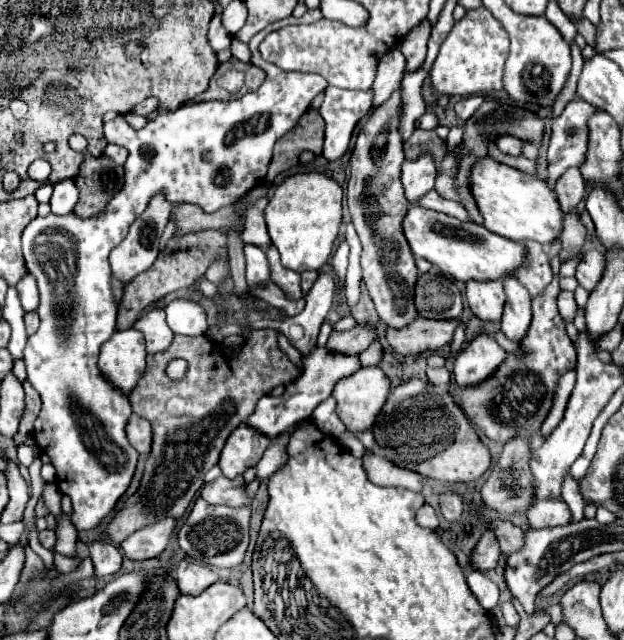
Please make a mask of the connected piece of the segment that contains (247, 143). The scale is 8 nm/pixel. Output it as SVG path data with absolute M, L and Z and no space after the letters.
M290 16L286 20L274 22L250 40L248 48L252 50L251 63L266 72L264 84L256 92L250 92L230 102L214 100L214 102L182 104L178 110L164 112L158 118L150 120L142 130L130 128L122 116L104 123L104 136L108 144L120 144L130 154L124 164L126 172L124 172L122 190L106 204L106 208L100 214L82 218L72 212L78 202L76 182L70 178L62 180L54 184L54 194L50 200L54 214L48 214L46 218L36 216L22 234L22 250L24 250L26 266L30 274L34 274L40 288L40 306L38 306L40 328L34 336L28 338L24 350L28 382L36 388L36 392L42 398L42 410L34 424L34 440L52 458L52 464L56 468L58 490L62 494L68 494L72 500L72 524L76 526L78 532L94 530L110 516L110 510L116 508L118 500L128 490L138 464L138 452L126 438L126 424L132 414L132 404L128 396L120 392L112 382L108 382L98 368L100 346L116 330L116 304L112 300L112 290L110 290L108 254L114 246L122 242L122 238L128 234L130 224L144 212L150 198L160 190L166 194L170 202L190 202L190 204L198 204L204 212L216 212L232 204L238 196L246 194L260 180L264 180L276 140L296 126L298 118L310 108L310 102L316 98L316 94L324 92L328 86L326 80L318 74L284 72L282 68L260 56L258 46L260 42L264 42L266 34L282 26L288 26L292 22L300 22L300 20Z

